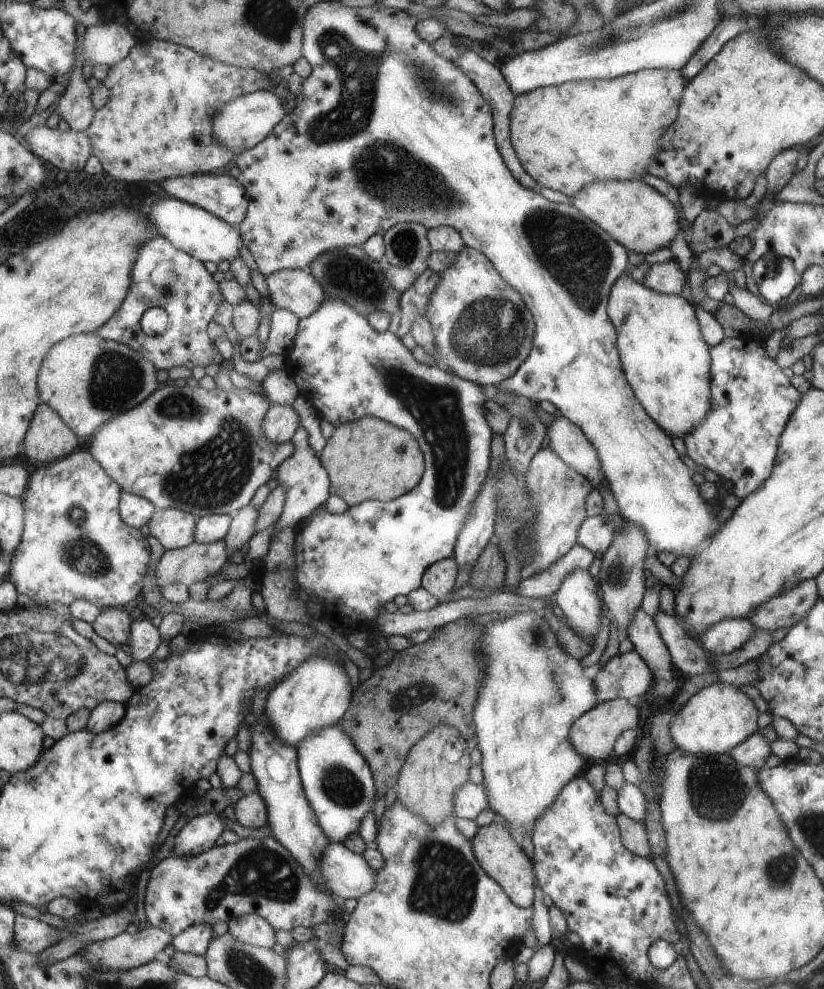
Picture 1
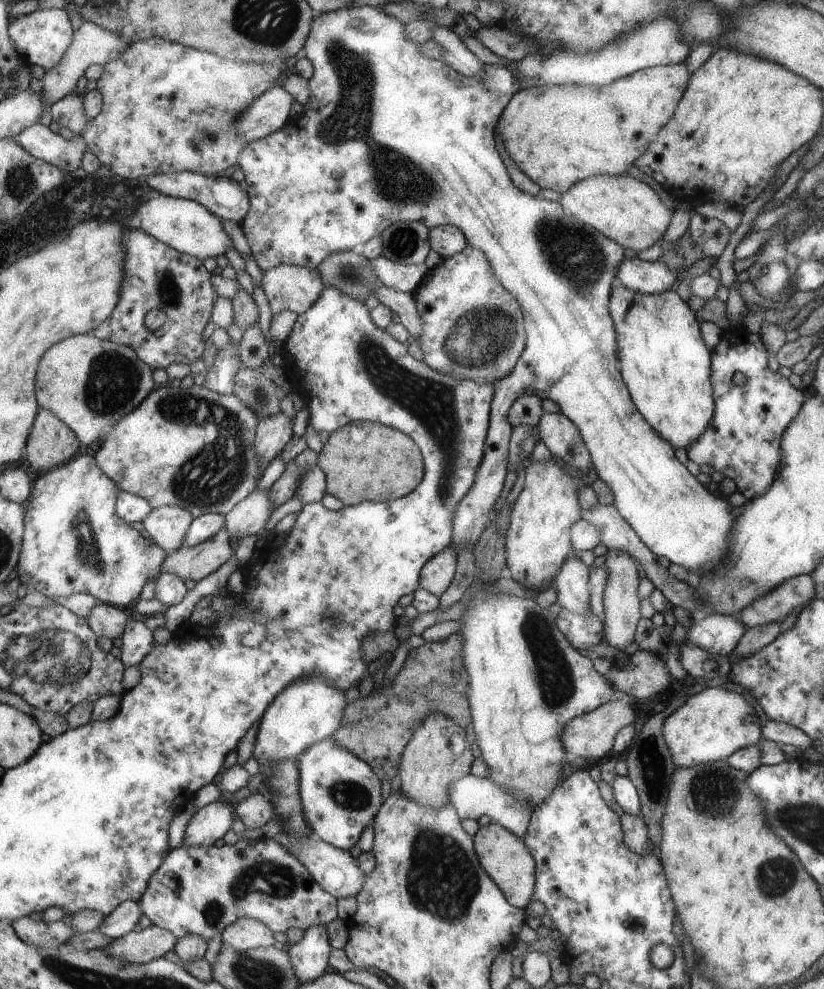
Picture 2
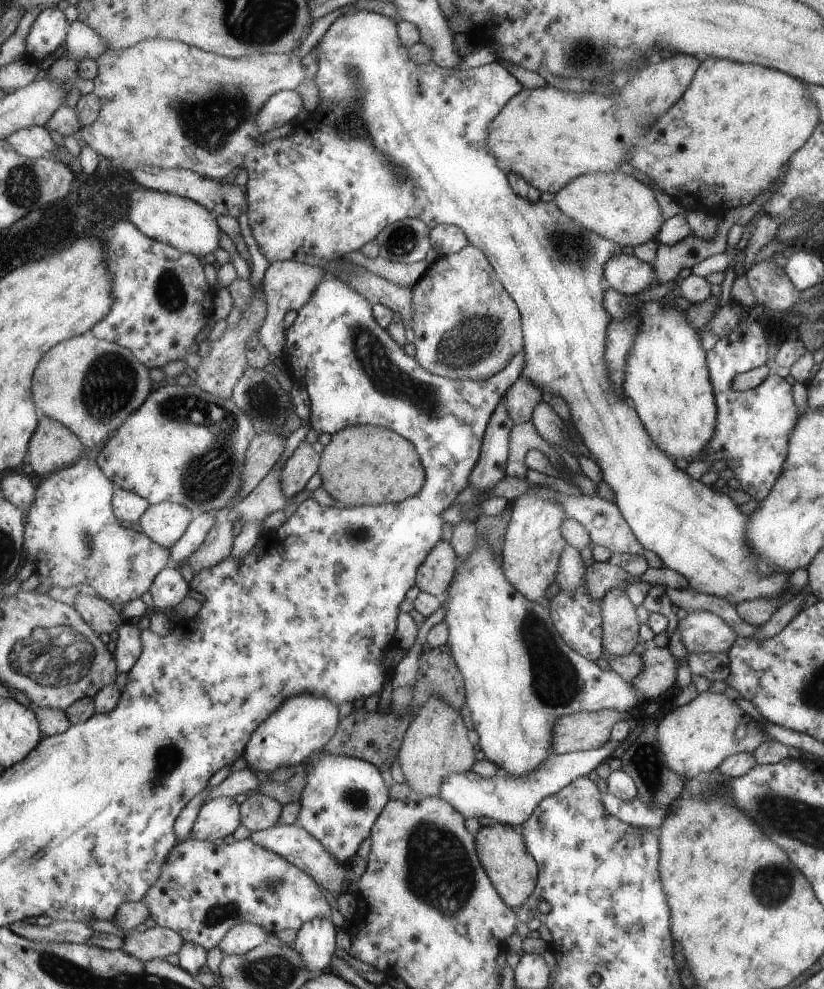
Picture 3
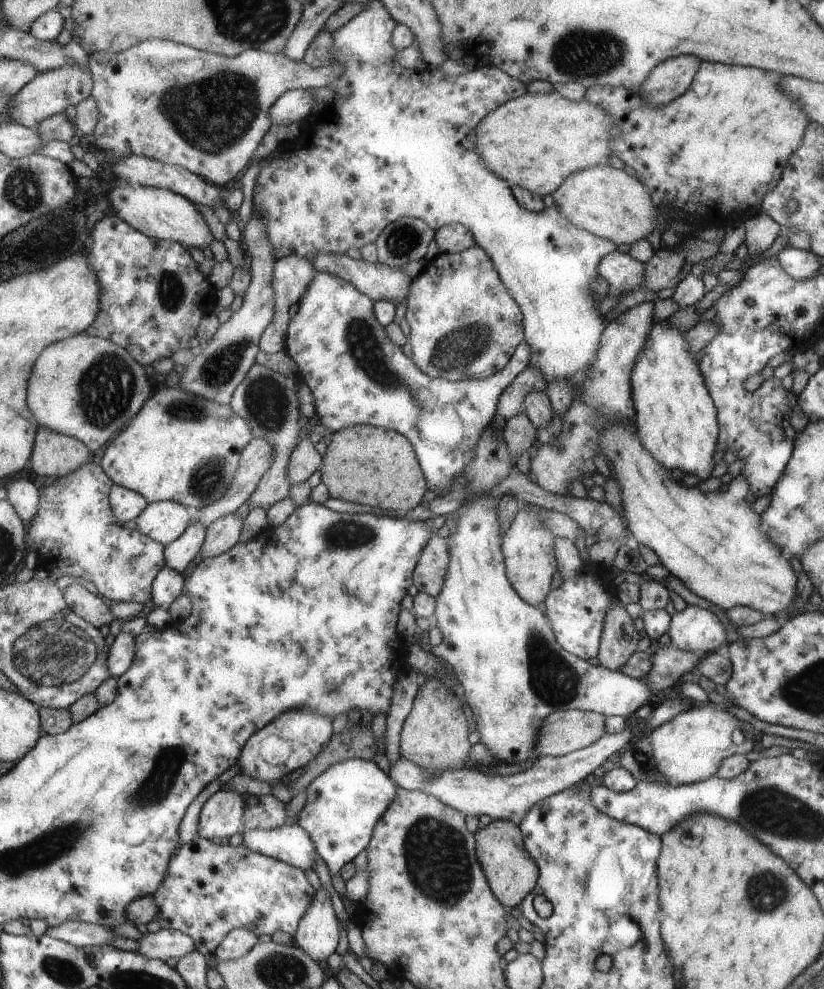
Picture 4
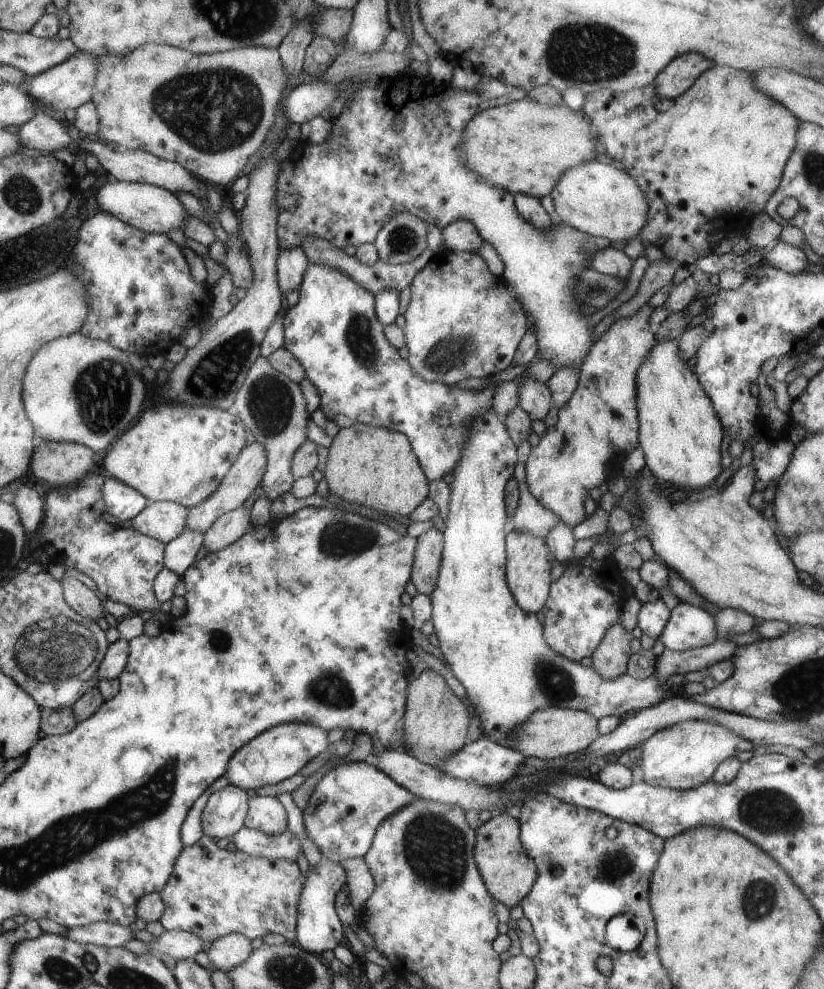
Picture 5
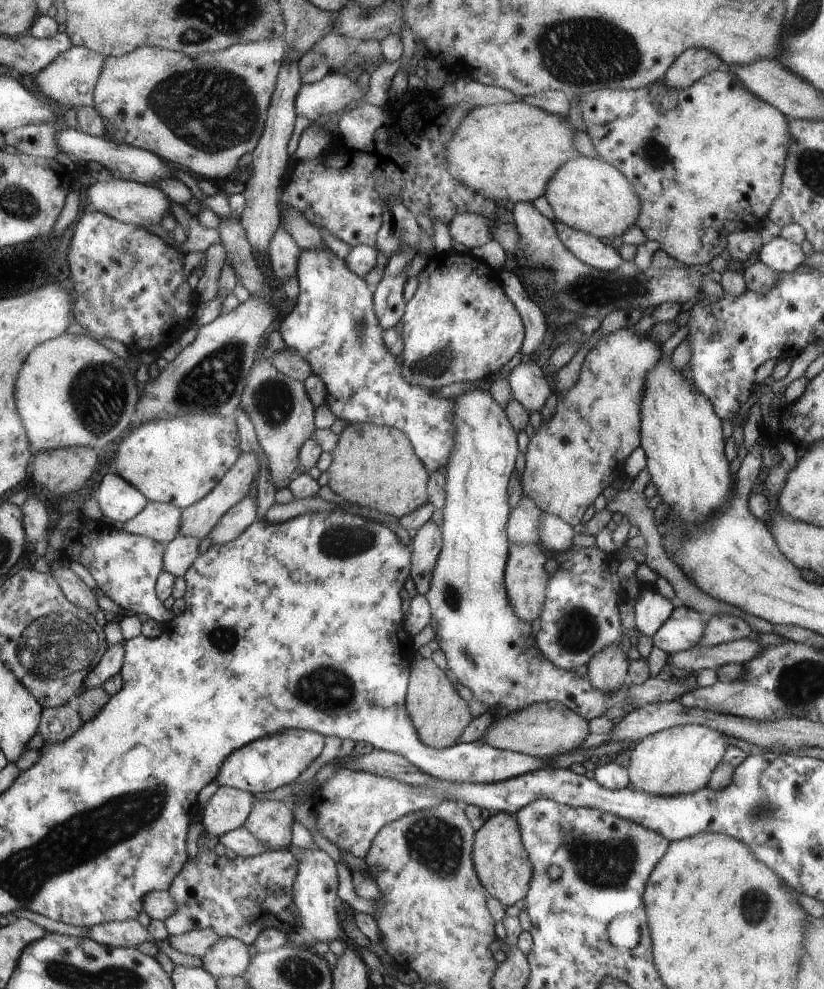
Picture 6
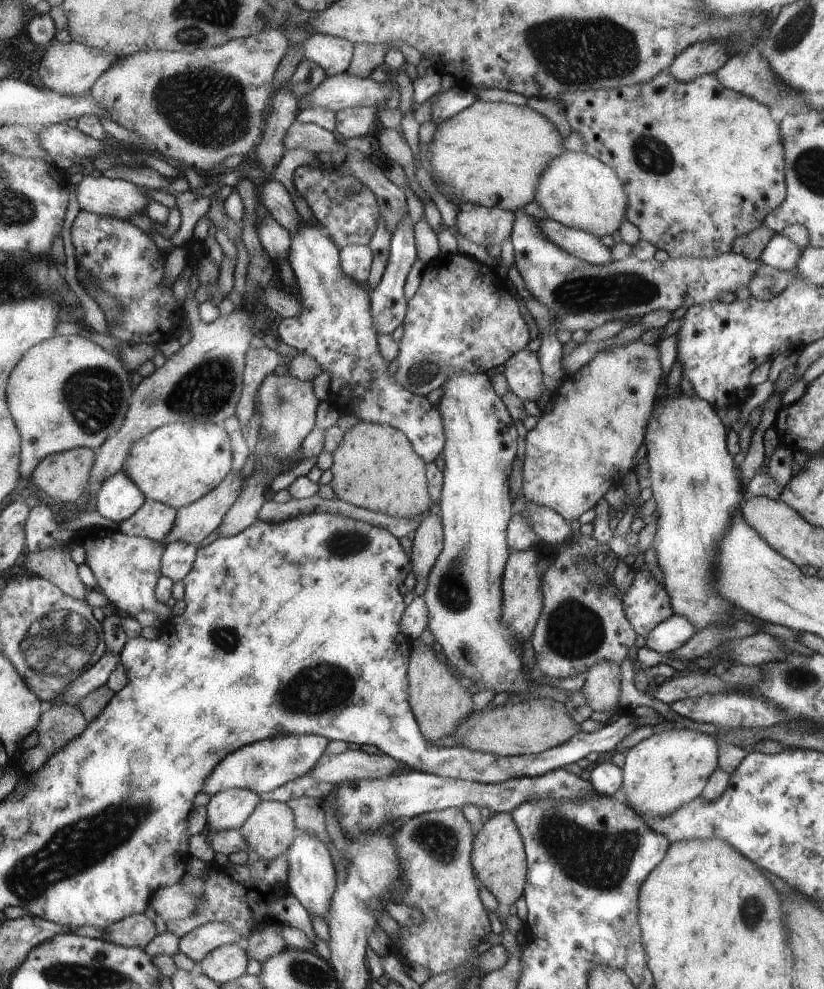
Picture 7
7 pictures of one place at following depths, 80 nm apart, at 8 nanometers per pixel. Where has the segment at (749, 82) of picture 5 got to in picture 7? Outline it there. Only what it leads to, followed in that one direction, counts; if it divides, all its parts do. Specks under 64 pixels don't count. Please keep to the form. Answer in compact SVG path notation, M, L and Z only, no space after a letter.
M667 71L656 75L650 83L640 83L629 87L617 89L590 89L587 91L574 91L553 96L561 100L566 106L566 118L572 132L579 132L586 140L586 152L595 156L605 165L615 169L617 175L625 182L628 192L628 216L641 232L641 238L654 243L657 249L662 249L673 258L709 259L726 254L731 251L732 243L739 236L752 232L763 225L763 220L771 214L772 210L783 203L787 195L786 183L786 156L784 140L781 139L780 117L768 106L744 93L725 87L716 75L702 75L688 83L681 83Z

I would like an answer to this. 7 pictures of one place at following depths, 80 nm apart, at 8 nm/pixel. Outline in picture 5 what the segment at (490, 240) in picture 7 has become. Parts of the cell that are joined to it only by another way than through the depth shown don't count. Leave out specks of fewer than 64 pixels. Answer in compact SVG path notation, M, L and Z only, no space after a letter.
M459 220L441 229L445 251L478 251L485 242L476 227L468 221Z

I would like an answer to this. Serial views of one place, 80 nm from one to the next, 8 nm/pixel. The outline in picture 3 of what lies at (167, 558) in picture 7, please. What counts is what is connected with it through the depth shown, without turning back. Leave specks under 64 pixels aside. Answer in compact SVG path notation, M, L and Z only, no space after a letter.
M196 513L190 527L181 540L178 540L170 552L172 565L180 569L184 562L194 555L206 540L208 532L218 523L217 517L211 513Z

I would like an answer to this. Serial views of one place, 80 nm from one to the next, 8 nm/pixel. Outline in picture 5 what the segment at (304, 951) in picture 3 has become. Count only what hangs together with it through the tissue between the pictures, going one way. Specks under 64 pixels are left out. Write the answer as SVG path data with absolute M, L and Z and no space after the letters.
M322 857L317 868L310 866L308 877L305 878L305 886L301 891L300 911L295 944L303 948L306 952L318 955L326 950L332 950L334 946L340 944L344 932L342 924L336 914L334 898L336 892L346 884L346 870L338 862Z

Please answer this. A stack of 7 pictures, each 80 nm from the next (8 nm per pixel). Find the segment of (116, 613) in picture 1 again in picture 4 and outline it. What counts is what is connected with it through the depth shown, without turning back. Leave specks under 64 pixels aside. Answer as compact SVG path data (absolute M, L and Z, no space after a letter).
M77 583L66 588L63 597L66 598L67 605L83 620L88 620L96 628L109 626L115 620L114 614L110 611L109 602L99 595L88 592L84 586Z

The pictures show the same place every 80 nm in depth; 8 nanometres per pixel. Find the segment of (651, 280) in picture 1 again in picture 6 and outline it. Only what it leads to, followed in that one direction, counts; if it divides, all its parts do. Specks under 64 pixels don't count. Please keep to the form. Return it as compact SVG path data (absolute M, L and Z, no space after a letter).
M558 221L555 223L560 240L566 248L587 265L602 272L617 271L625 261L612 245L603 244L599 238L574 230Z

